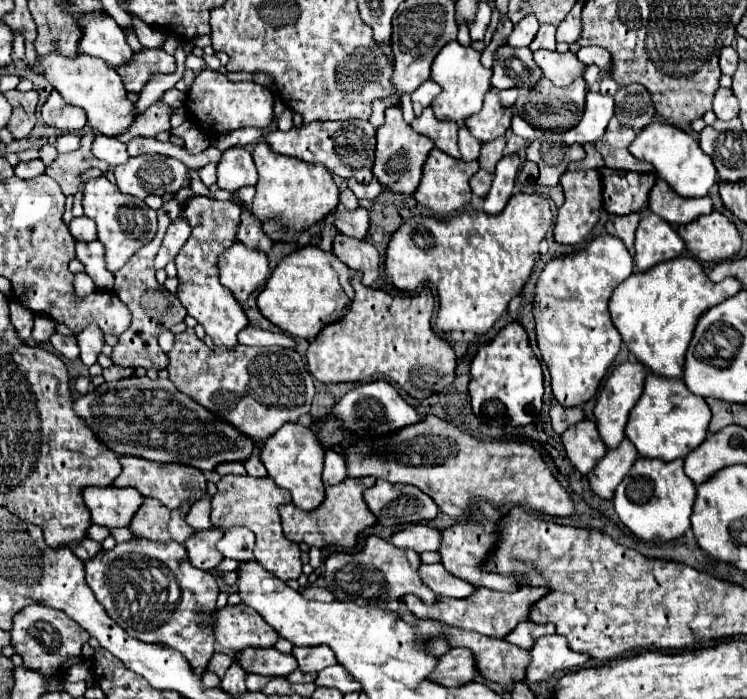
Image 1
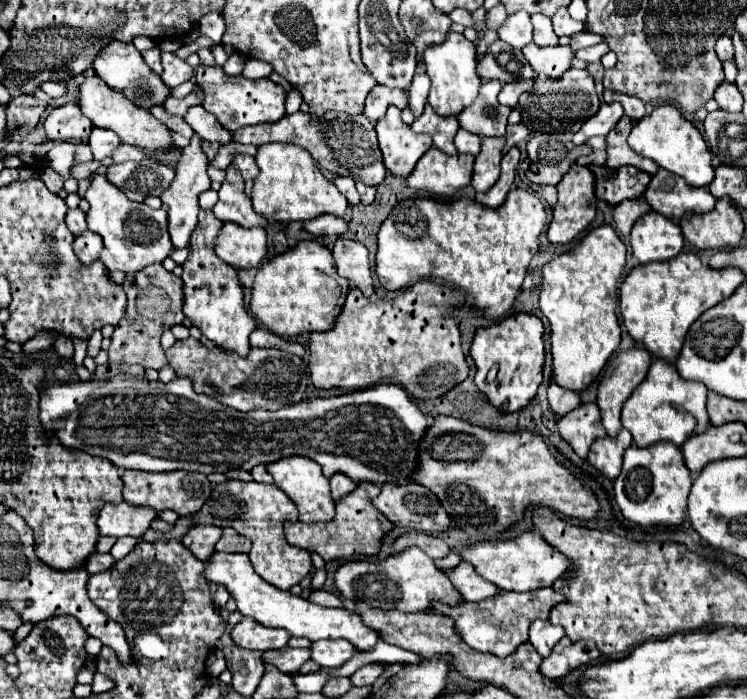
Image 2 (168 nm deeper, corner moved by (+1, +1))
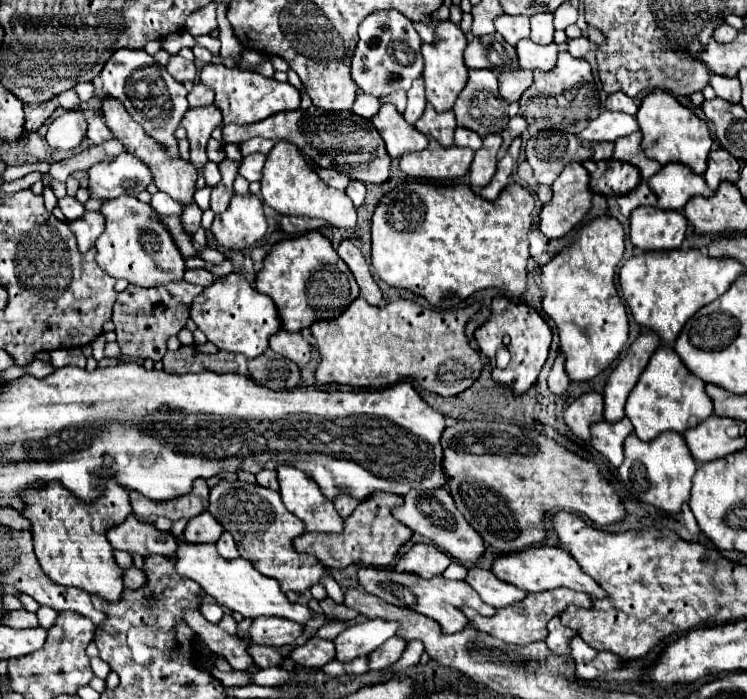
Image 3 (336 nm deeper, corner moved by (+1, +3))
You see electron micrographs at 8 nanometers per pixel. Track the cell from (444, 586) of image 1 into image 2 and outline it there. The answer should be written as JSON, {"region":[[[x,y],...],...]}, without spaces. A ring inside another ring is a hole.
{"region":[[[460,562],[460,566],[446,570],[444,574],[450,578],[454,588],[462,594],[466,602],[480,602],[484,598],[500,594],[500,590],[496,590],[496,584],[484,580],[468,562]]]}

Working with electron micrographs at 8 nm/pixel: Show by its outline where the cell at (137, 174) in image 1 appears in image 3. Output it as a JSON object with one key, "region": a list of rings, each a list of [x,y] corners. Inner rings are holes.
{"region":[[[120,154],[116,158],[104,160],[92,166],[88,174],[88,190],[92,200],[108,200],[122,194],[138,196],[148,184],[154,182],[148,166],[144,166],[144,162],[132,154]]]}

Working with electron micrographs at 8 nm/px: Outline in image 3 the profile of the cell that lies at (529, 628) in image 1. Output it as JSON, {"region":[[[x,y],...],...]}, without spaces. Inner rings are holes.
{"region":[[[554,616],[550,622],[548,622],[548,638],[546,638],[546,646],[556,652],[556,654],[568,654],[568,638],[574,636],[576,632],[562,626],[560,624],[560,618]]]}

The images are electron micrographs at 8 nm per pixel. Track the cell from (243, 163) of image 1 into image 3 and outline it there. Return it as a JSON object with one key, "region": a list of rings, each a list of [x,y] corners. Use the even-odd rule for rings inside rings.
{"region":[[[260,152],[246,156],[246,158],[242,160],[242,164],[240,164],[240,176],[244,176],[248,182],[252,182],[252,180],[260,180],[264,160],[266,160],[266,156],[260,154]]]}

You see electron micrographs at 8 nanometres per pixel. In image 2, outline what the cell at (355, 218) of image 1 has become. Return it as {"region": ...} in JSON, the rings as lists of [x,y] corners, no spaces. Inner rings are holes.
{"region":[[[318,216],[314,220],[308,220],[308,222],[302,222],[302,228],[312,234],[312,236],[326,236],[326,234],[344,234],[348,230],[348,222],[342,220],[342,218],[336,218],[336,216]]]}

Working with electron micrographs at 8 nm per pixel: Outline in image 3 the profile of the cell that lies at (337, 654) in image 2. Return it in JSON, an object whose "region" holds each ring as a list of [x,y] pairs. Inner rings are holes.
{"region":[[[366,620],[362,624],[348,626],[334,638],[336,660],[350,662],[358,656],[372,654],[382,642],[396,634],[396,622],[386,620]]]}

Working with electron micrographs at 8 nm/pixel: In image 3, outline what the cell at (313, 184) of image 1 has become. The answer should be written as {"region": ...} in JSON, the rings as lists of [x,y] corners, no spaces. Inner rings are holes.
{"region":[[[276,142],[272,152],[266,156],[260,184],[260,196],[264,204],[274,208],[282,216],[322,218],[338,228],[354,228],[356,224],[356,208],[352,200],[344,192],[326,186],[320,176],[308,166],[302,152],[290,142]]]}

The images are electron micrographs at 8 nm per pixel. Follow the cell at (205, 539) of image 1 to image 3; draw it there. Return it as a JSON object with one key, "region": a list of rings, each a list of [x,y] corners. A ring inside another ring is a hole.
{"region":[[[198,514],[192,518],[184,530],[184,542],[188,544],[212,544],[220,538],[224,528],[208,514]]]}

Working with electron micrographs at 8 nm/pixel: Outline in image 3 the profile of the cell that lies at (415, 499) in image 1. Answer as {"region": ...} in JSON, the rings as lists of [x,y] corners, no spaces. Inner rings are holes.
{"region":[[[446,488],[410,490],[402,498],[404,498],[404,502],[400,506],[394,506],[392,514],[394,514],[396,520],[406,524],[412,532],[418,532],[418,534],[426,536],[428,540],[432,540],[436,546],[444,548],[444,552],[458,558],[460,562],[470,564],[470,562],[474,562],[476,558],[482,556],[484,542],[482,542],[480,534],[476,534],[476,530],[472,530],[472,526],[468,526],[464,516],[456,510],[456,506],[452,502],[452,496],[448,494]]]}

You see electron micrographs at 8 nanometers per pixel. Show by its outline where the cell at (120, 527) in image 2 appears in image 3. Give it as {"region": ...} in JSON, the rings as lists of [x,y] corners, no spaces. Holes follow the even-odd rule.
{"region":[[[128,516],[122,524],[108,528],[106,532],[108,542],[112,548],[126,550],[126,552],[136,552],[140,556],[172,556],[178,548],[176,538],[170,532],[160,532],[154,524],[150,522],[140,522],[136,516]]]}

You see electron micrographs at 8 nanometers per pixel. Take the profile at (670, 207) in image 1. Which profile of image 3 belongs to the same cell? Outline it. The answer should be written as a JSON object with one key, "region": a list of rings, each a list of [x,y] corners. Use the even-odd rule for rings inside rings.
{"region":[[[666,164],[648,180],[650,190],[658,198],[662,210],[682,210],[684,204],[694,196],[710,198],[714,192],[708,188],[702,176],[692,174],[684,164]]]}

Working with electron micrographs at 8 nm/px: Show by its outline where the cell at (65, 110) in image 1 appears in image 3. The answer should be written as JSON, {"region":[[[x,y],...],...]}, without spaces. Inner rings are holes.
{"region":[[[64,110],[52,120],[46,132],[46,140],[56,150],[72,150],[86,136],[86,118],[82,110]]]}

